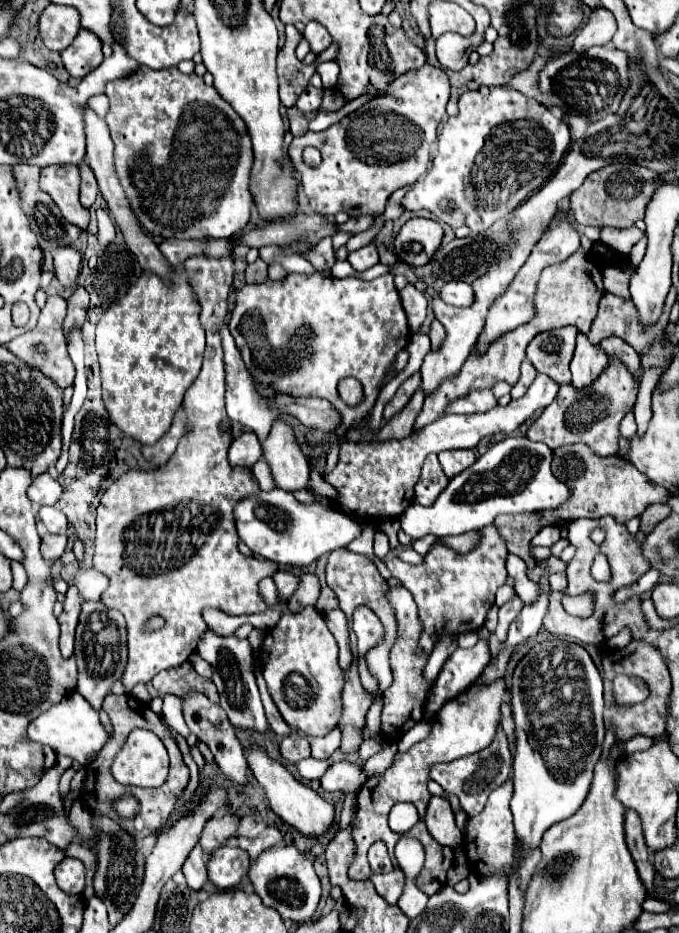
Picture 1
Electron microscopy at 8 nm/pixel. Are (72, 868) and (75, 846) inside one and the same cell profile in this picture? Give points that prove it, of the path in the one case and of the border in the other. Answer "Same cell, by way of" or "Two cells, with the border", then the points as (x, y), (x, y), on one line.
Two cells, with the border (66, 856), (80, 859), (85, 864), (86, 887), (82, 895)

